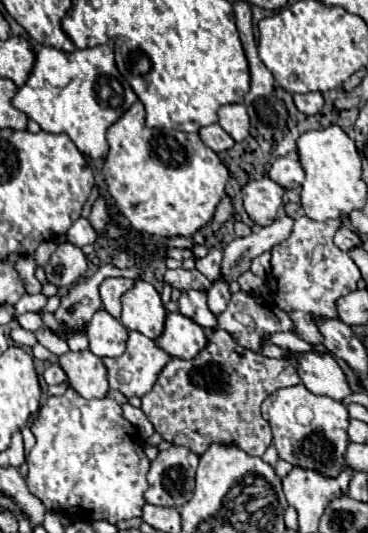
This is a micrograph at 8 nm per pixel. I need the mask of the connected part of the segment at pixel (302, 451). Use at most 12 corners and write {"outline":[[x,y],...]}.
{"outline":[[304,384],[262,402],[278,456],[338,476],[348,410]]}

